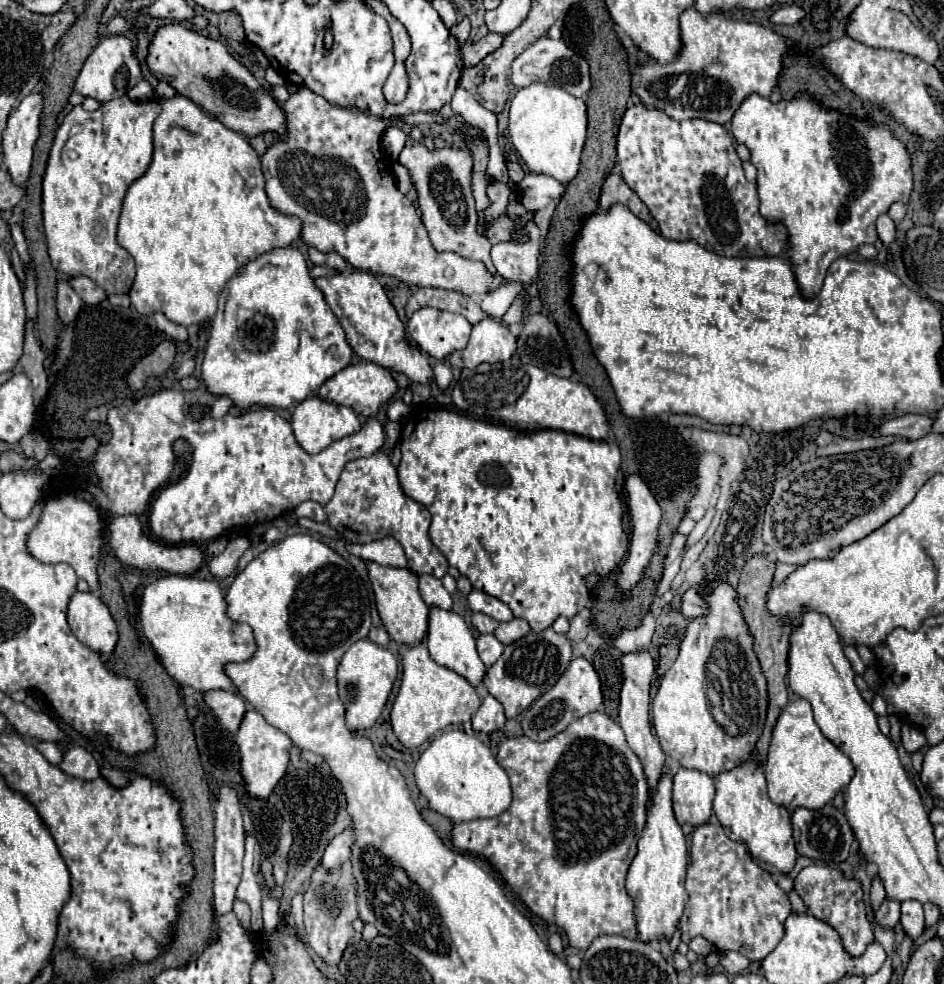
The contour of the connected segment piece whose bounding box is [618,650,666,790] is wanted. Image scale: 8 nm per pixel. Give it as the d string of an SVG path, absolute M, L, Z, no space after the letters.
M638 650L638 652L630 652L630 654L622 654L620 658L622 662L622 688L620 688L620 704L618 704L618 722L626 734L626 740L630 744L630 748L634 750L634 754L640 758L640 762L644 764L644 772L646 772L646 780L648 780L648 788L652 790L654 784L658 782L662 768L664 768L664 760L666 754L662 752L658 738L652 736L650 730L650 680L654 674L654 662L648 650Z

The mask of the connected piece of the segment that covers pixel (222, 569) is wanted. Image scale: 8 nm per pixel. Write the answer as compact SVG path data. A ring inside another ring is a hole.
M230 542L226 546L226 550L212 558L210 560L210 572L216 576L216 578L228 578L230 574L236 572L236 564L238 564L238 558L242 556L242 552L248 548L248 542Z

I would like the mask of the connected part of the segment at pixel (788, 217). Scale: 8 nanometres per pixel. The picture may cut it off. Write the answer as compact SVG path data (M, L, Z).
M800 90L792 100L770 102L758 94L750 94L732 118L732 136L752 154L752 164L758 170L760 212L772 222L782 222L790 232L788 258L792 260L800 290L806 298L814 298L824 282L828 266L860 244L874 244L876 218L894 202L908 204L914 188L912 158L904 142L900 142L888 124L872 124L856 120L838 110L826 108L808 90Z

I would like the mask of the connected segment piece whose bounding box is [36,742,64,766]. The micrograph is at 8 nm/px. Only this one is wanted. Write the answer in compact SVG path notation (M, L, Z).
M40 742L40 744L36 744L36 748L42 752L42 756L44 756L48 762L52 762L52 764L56 764L56 766L62 762L64 752L62 752L56 744L52 744L52 742Z

